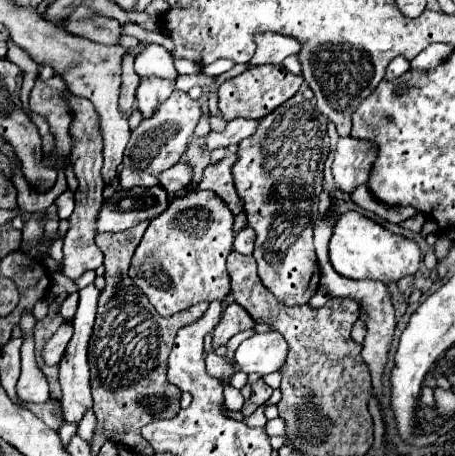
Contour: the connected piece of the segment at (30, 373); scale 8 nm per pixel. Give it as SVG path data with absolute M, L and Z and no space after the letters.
M32 313L24 315L20 321L24 345L22 345L22 373L16 383L16 391L22 401L46 403L48 401L48 381L44 373L40 371L36 355L34 355L34 337L32 337L34 325L36 325L36 319Z

